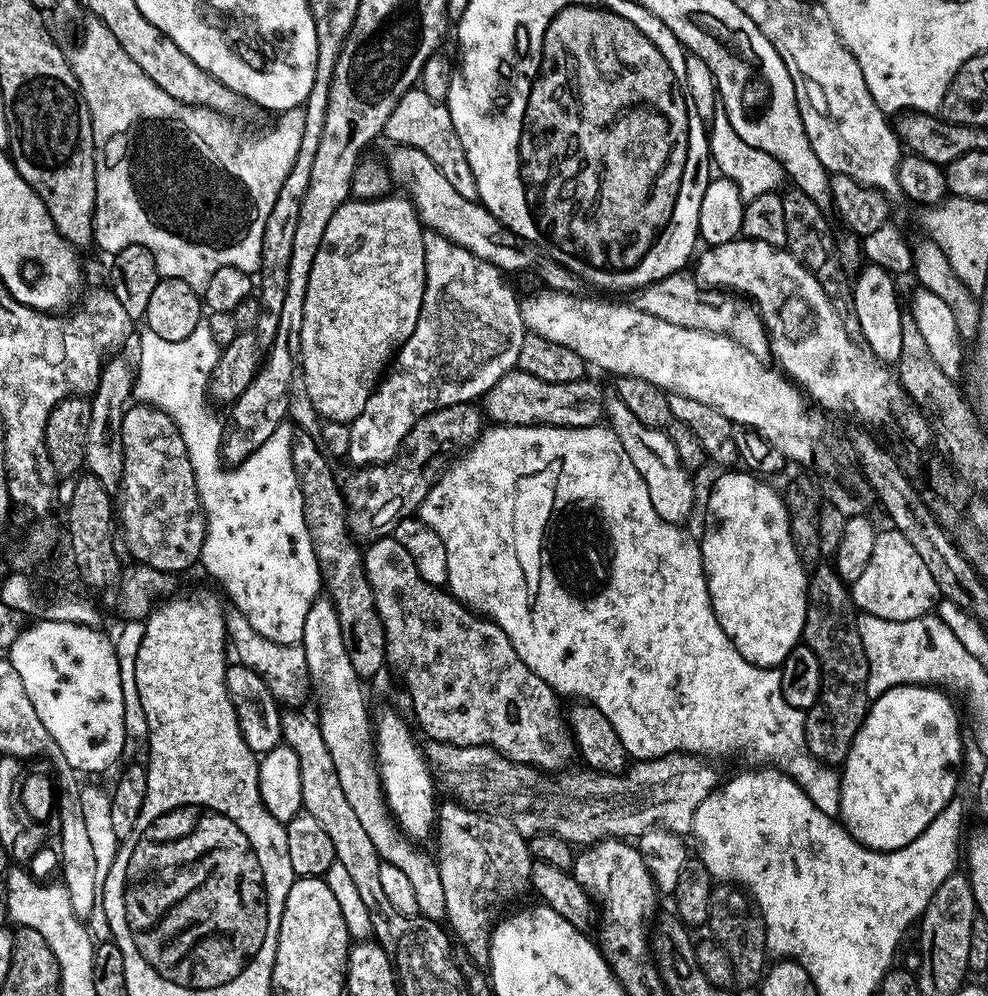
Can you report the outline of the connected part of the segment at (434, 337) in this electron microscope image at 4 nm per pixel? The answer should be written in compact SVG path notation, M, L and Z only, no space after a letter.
M431 230L425 231L424 234L424 265L426 265L426 282L424 283L422 310L418 314L418 326L414 326L414 334L410 334L408 341L406 341L405 344L401 344L398 351L395 353L394 368L396 364L396 373L394 373L389 380L387 377L387 379L379 385L378 391L366 402L366 410L362 410L362 414L360 414L356 420L351 421L350 450L348 451L347 459L349 461L353 460L353 465L367 466L369 464L379 464L385 460L391 460L393 456L399 453L400 443L404 441L406 434L423 416L431 412L437 412L438 409L445 408L446 406L479 401L484 393L489 392L507 372L511 372L516 368L518 350L522 350L522 342L526 335L524 320L520 316L520 306L517 297L508 296L505 300L495 300L495 298L480 285L480 276L476 273L478 261L475 256L470 254L470 250L458 246L442 234Z

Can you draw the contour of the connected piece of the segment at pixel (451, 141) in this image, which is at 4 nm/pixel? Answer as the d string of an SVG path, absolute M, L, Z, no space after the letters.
M418 86L411 87L394 106L384 126L383 135L389 136L393 145L422 150L422 154L426 154L426 158L430 158L430 162L434 162L434 166L442 170L446 182L450 182L450 186L454 186L454 190L458 190L462 198L477 199L474 170L470 170L470 162L466 162L466 154L454 130L447 103L432 100L430 94L426 94Z

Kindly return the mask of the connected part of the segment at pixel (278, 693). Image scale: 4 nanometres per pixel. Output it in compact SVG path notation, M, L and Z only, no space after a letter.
M228 606L228 609L226 610L223 609L222 619L224 622L224 631L226 633L227 639L230 641L231 651L232 651L232 648L234 651L236 651L235 659L239 661L239 663L246 665L247 668L254 669L254 671L257 672L257 674L266 681L266 683L268 684L268 689L271 690L273 696L276 698L277 701L279 701L281 705L284 705L284 706L303 705L300 703L302 703L303 700L307 698L308 692L310 696L310 681L308 678L308 667L306 666L306 654L304 653L303 647L301 647L300 644L279 644L278 642L270 642L270 638L262 638L262 634L258 634L258 630L254 630L254 626L250 626L250 622L246 618L246 614L242 614L241 612L239 612L239 610L235 608L235 606Z

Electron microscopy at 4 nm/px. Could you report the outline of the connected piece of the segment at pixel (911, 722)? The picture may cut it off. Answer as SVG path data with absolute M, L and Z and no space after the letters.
M901 684L897 688L886 690L881 696L875 697L871 701L868 715L865 716L858 734L848 751L848 757L844 759L842 771L840 772L840 815L838 817L844 829L858 841L863 848L869 848L875 852L893 852L899 848L906 847L910 842L914 842L926 830L930 822L940 811L953 799L956 792L956 763L960 760L960 728L956 725L956 712L952 709L952 704L943 696L943 691L932 686L921 686L919 684Z

